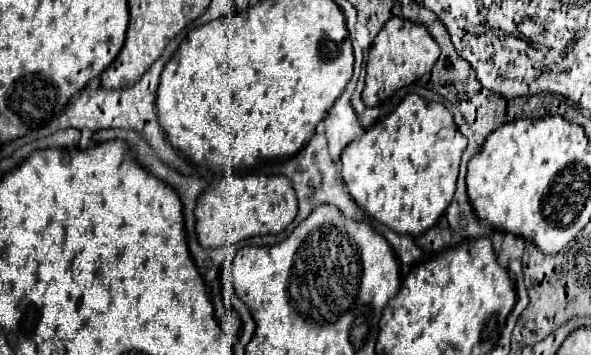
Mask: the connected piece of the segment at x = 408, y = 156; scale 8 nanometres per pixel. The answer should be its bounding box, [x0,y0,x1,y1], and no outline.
[342,96,468,236]

